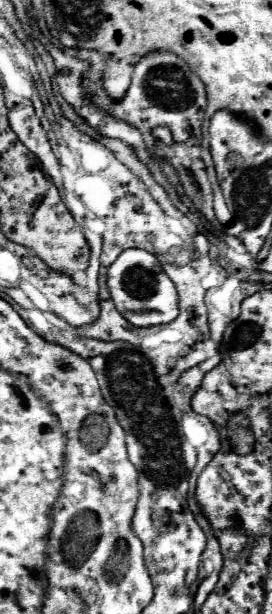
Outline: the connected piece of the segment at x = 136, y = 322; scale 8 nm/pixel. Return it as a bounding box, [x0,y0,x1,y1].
[108,249,178,327]

